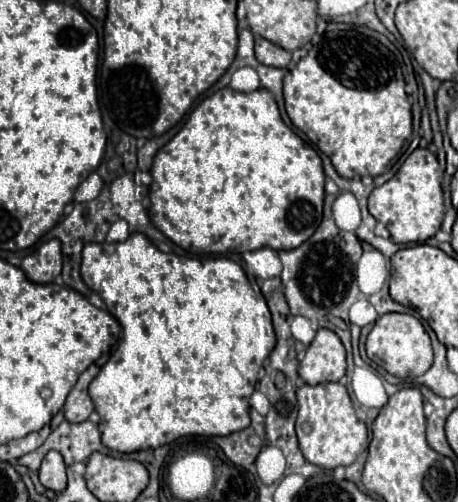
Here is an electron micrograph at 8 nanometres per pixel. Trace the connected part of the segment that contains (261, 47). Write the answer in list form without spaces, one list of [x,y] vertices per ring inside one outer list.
[[[256,37],[256,59],[264,65],[270,65],[270,67],[288,67],[292,53],[270,43],[268,39]]]

